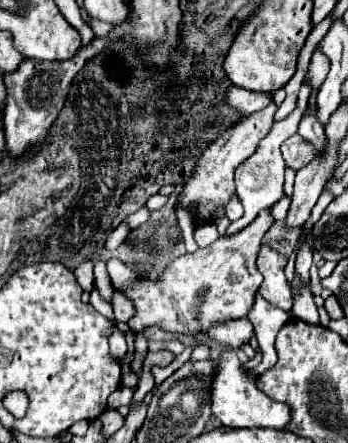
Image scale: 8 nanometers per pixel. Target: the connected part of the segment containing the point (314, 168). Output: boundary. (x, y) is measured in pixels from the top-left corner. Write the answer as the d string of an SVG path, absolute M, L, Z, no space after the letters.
M328 152L328 156L324 156L324 160L312 160L308 166L304 166L302 170L296 172L292 204L290 204L288 216L286 216L286 230L302 228L306 224L306 220L310 218L310 212L312 212L314 204L318 202L326 180L330 178L328 164L332 164L332 152Z

